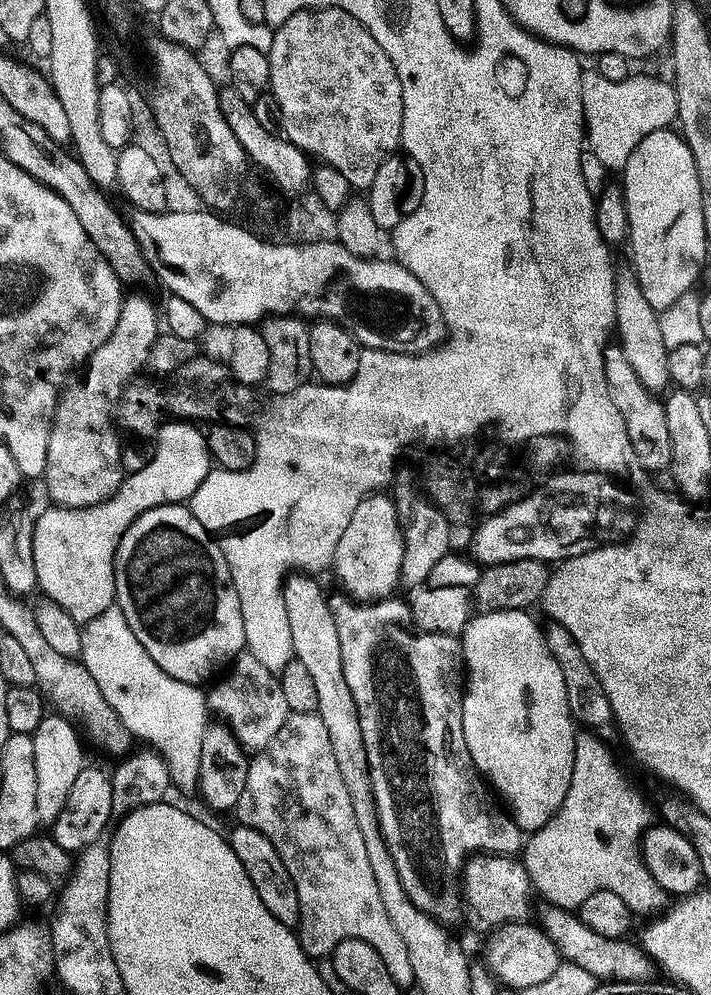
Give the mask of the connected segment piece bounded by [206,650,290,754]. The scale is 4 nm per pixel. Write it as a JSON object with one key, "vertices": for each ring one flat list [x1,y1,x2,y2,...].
{"vertices":[[245,650,236,657,224,678,221,684,211,685,212,693,208,696,208,704,206,700,206,708,208,706,218,719,225,720,232,727,231,735,239,741,241,748,259,754,270,746,274,734,278,734,278,730,286,726,290,715,281,677,266,670,266,666,258,662,258,658]]}

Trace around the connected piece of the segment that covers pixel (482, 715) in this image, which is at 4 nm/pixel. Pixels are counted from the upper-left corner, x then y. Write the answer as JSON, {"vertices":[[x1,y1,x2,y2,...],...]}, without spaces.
{"vertices":[[527,611,485,612,477,615,477,620,476,617,469,619,466,627,463,629,462,660,465,665,468,663,468,670,466,666,466,684,468,680,468,688,466,686,466,691,464,692,464,732,466,734,466,746,470,750,470,758,474,758,474,766,477,771,495,789,499,799,510,809,510,815,515,820,517,827,525,834,535,834,541,832,555,816,560,815,562,806,572,789,578,725,570,710,570,702,566,694,566,682,562,678,562,670,558,666,556,659,550,654,548,642,542,628,539,628,528,616,531,615]]}

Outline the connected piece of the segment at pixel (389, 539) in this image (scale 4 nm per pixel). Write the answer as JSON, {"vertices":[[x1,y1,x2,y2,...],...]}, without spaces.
{"vertices":[[373,494,366,497,358,510,350,518,350,526,346,526,346,534,342,534,342,542,338,542,334,573,340,579,340,584,345,588,347,595,356,602,379,602,397,595,396,587,401,587,404,574,404,530,400,523,400,509,397,508,395,499,388,494]]}

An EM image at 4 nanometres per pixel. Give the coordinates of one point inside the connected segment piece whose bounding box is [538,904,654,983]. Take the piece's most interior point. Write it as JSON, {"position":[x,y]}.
{"position":[617,961]}

